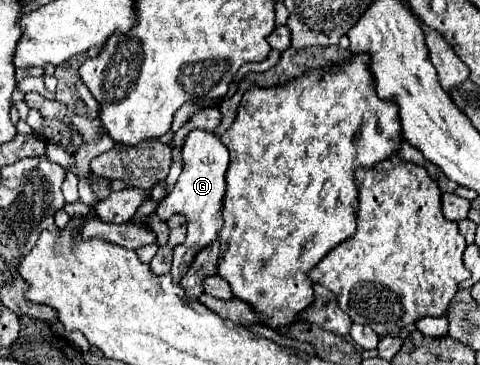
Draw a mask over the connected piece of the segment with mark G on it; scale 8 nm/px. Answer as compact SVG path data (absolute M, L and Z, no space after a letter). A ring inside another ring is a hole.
M192 130L182 146L182 160L184 160L184 170L174 186L174 190L164 198L164 202L158 208L160 218L172 218L174 214L182 214L188 222L188 236L186 242L176 246L174 250L174 262L172 262L172 280L178 284L184 272L188 270L188 264L192 262L192 256L208 242L214 242L220 226L222 226L222 198L224 198L224 188L226 188L226 168L228 168L228 150L216 138L212 132L204 130Z

